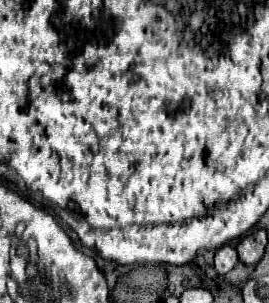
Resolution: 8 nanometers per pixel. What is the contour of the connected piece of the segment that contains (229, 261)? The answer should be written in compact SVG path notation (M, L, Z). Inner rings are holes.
M226 244L226 246L222 246L222 248L216 250L214 268L216 268L216 272L218 272L220 276L228 274L228 272L236 266L236 262L238 262L238 256L236 256L236 248L234 248L234 246Z

